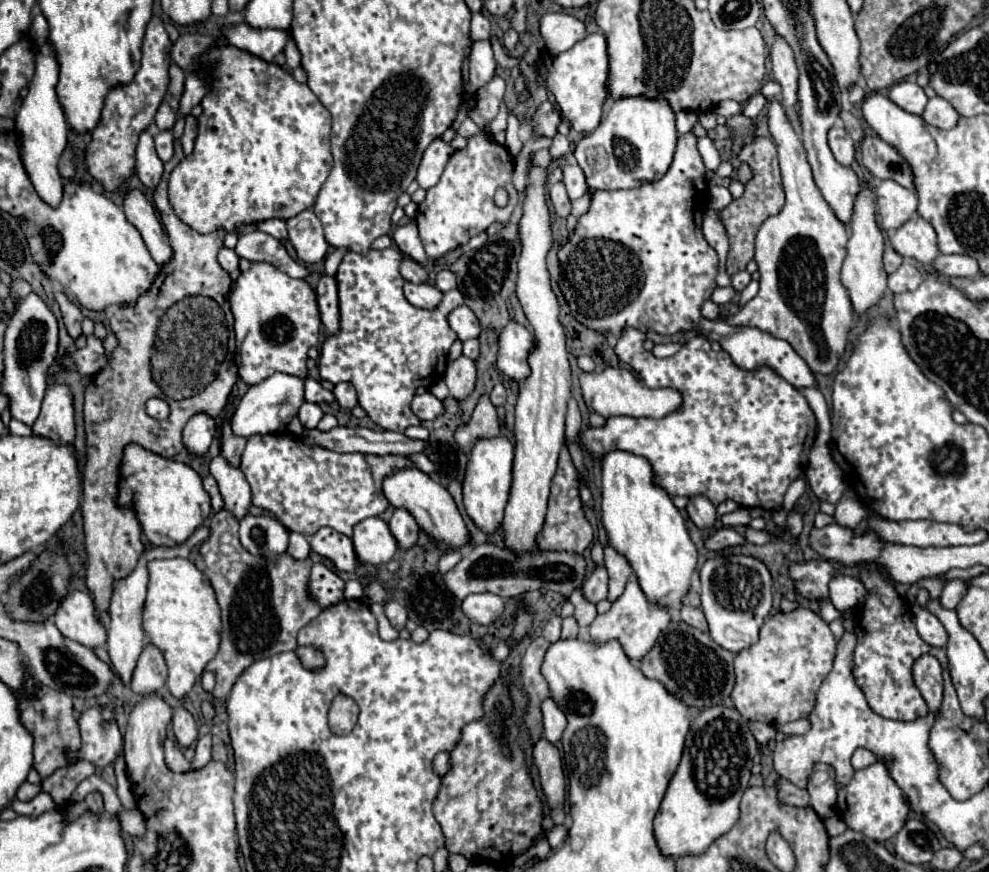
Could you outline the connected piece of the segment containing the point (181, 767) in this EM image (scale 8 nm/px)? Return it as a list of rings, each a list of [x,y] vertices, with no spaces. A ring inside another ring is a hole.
[[[173,739],[165,741],[165,763],[175,773],[183,773],[183,771],[191,769],[189,761],[183,757],[183,751],[177,747],[177,743]]]

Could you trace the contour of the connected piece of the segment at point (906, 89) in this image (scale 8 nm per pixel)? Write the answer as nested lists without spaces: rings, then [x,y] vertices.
[[[901,81],[901,83],[893,85],[889,91],[889,99],[913,115],[921,115],[927,105],[927,95],[913,81]]]

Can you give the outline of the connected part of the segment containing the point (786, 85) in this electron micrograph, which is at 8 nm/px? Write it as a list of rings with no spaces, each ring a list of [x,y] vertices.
[[[775,37],[771,49],[773,49],[771,51],[773,75],[779,81],[779,85],[783,87],[781,101],[783,101],[783,107],[785,107],[789,119],[795,123],[797,121],[797,113],[795,113],[795,107],[797,107],[797,65],[793,59],[793,51],[781,37]]]

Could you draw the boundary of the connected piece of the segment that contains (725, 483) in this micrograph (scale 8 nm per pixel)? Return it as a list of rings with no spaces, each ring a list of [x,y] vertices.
[[[625,329],[615,345],[617,357],[635,369],[647,387],[673,387],[683,395],[681,411],[667,415],[663,419],[635,419],[635,417],[607,417],[603,427],[587,427],[579,435],[581,447],[591,453],[599,463],[605,451],[621,447],[621,451],[637,451],[653,463],[657,471],[657,483],[669,491],[671,497],[691,497],[705,495],[713,505],[721,501],[735,501],[741,507],[761,507],[777,509],[783,503],[783,495],[791,481],[803,473],[809,457],[807,437],[817,431],[815,415],[805,401],[805,397],[775,371],[763,367],[755,373],[741,371],[727,351],[715,353],[709,341],[701,335],[689,339],[673,357],[659,359],[643,347],[641,331]]]

